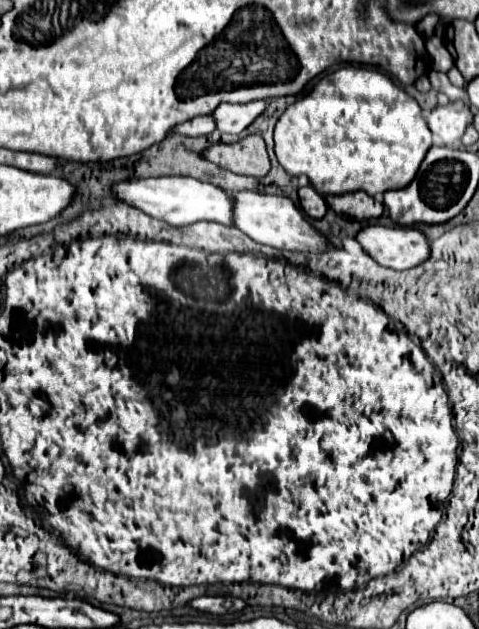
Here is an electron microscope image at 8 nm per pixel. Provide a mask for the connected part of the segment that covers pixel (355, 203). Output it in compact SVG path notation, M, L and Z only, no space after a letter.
M354 191L348 195L330 195L326 197L326 201L338 215L352 217L356 221L376 219L384 213L384 203L380 199L364 195L364 191Z

